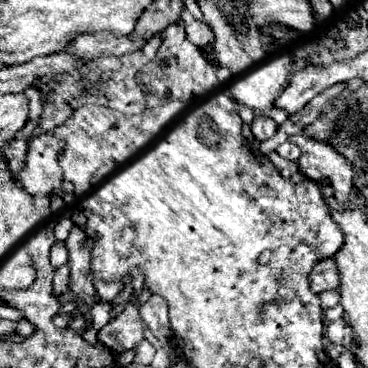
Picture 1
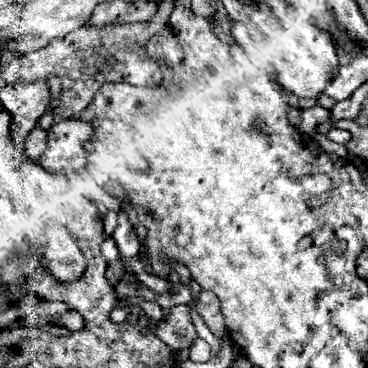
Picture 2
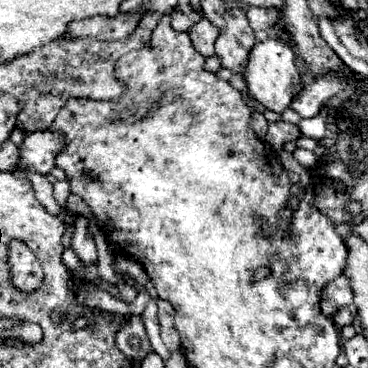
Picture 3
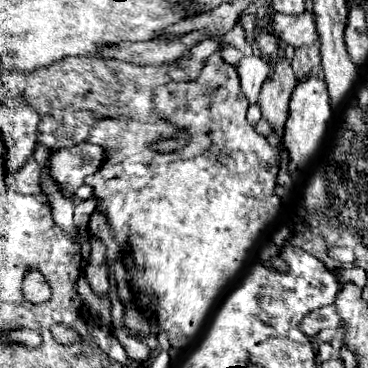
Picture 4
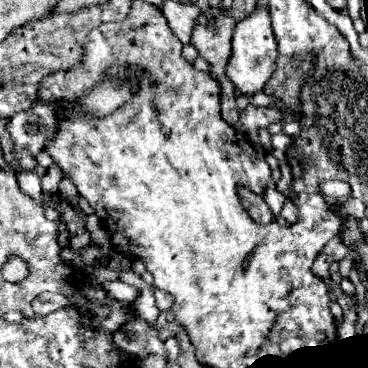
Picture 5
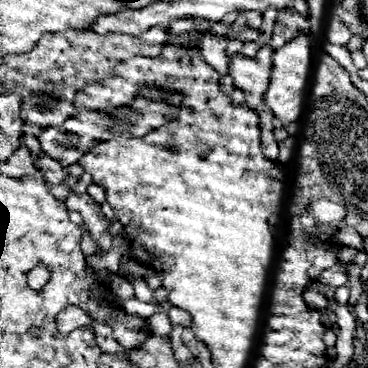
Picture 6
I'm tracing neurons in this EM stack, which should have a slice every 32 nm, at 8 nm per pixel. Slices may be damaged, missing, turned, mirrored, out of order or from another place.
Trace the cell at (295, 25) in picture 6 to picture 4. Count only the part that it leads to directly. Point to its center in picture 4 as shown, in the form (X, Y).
(304, 61)

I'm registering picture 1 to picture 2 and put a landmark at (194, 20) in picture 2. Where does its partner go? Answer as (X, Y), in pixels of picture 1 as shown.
(184, 50)

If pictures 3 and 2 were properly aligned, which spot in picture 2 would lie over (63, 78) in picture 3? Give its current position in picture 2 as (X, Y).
(95, 63)

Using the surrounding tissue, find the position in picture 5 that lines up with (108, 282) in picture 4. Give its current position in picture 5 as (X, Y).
(89, 246)

